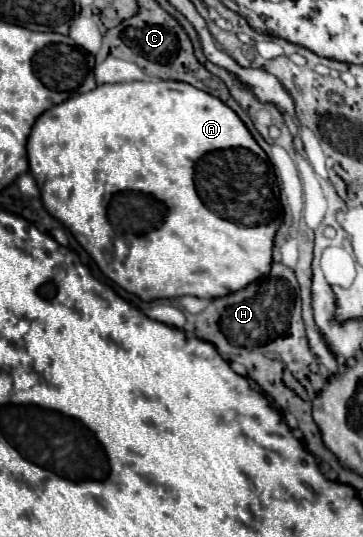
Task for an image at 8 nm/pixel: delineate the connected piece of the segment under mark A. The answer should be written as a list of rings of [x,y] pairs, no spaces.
[[[134,81],[134,83],[98,85],[96,89],[82,95],[74,95],[68,101],[40,115],[28,137],[28,161],[30,173],[34,175],[40,187],[42,201],[50,211],[50,215],[60,219],[64,227],[70,233],[74,233],[76,241],[96,261],[96,265],[106,277],[110,277],[122,289],[138,295],[142,301],[178,299],[182,295],[194,295],[202,299],[226,297],[226,293],[236,293],[238,289],[244,289],[250,281],[270,271],[274,235],[282,223],[276,175],[270,169],[268,155],[256,143],[256,139],[242,123],[242,119],[218,97],[206,91],[200,91],[188,83],[178,81]]]

